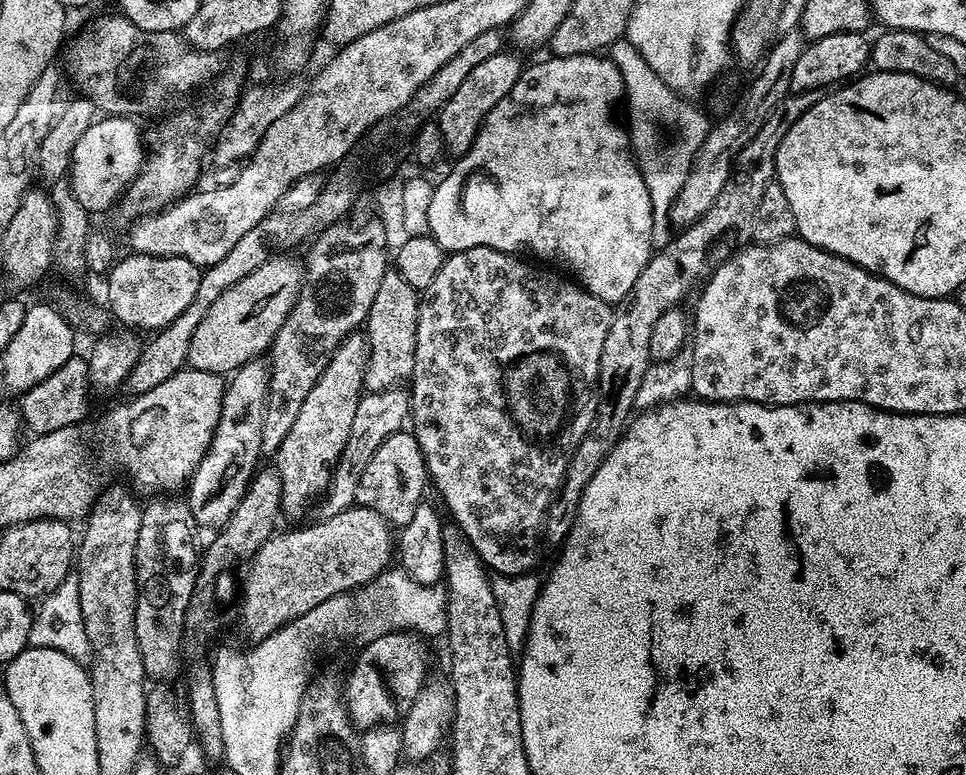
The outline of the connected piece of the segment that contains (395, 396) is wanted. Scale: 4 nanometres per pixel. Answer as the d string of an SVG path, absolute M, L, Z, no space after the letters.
M403 387L387 388L381 392L368 392L361 395L358 402L358 410L354 410L354 423L350 426L350 438L344 447L344 453L336 461L336 467L332 470L332 481L328 484L328 491L319 501L319 515L321 517L333 516L356 504L356 491L358 490L358 478L362 478L362 470L366 462L390 438L390 434L401 431L405 427L410 416L410 396Z

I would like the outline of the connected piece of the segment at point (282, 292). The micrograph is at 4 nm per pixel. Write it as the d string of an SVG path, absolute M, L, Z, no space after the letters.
M273 254L265 264L258 266L258 270L254 270L254 274L246 274L242 282L234 282L234 286L230 286L230 290L226 290L226 294L222 294L222 298L218 298L218 302L214 302L210 310L206 310L206 318L202 318L202 322L194 330L194 336L190 338L187 367L217 374L231 374L246 362L263 357L267 353L272 347L272 339L282 322L286 322L300 293L302 264L299 259L296 261L288 255L292 254Z

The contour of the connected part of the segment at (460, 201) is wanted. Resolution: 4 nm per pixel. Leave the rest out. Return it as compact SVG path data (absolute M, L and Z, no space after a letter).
M604 54L549 55L547 59L540 60L529 68L527 65L521 71L518 82L514 82L514 90L510 90L510 94L506 94L506 98L502 98L502 102L498 102L498 106L494 106L494 110L490 110L488 117L484 119L484 125L478 130L472 149L455 161L456 165L441 178L437 188L435 185L431 189L427 235L433 236L438 246L448 254L471 248L493 248L499 252L537 256L537 258L532 258L547 262L552 266L560 263L561 269L569 268L573 272L571 275L575 277L581 288L602 298L607 304L615 306L626 298L626 294L630 294L630 286L638 282L638 274L642 274L648 260L654 255L651 244L650 193L646 188L646 182L643 181L643 174L640 173L640 168L633 160L629 149L629 133L612 117L616 103L619 105L624 96L622 74L615 62Z

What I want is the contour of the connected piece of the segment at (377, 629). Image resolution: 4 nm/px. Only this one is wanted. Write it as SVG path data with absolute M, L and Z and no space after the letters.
M390 566L380 572L370 583L354 588L351 627L360 632L360 646L388 633L411 630L426 636L443 635L448 628L447 589L440 584L415 582L407 571Z

